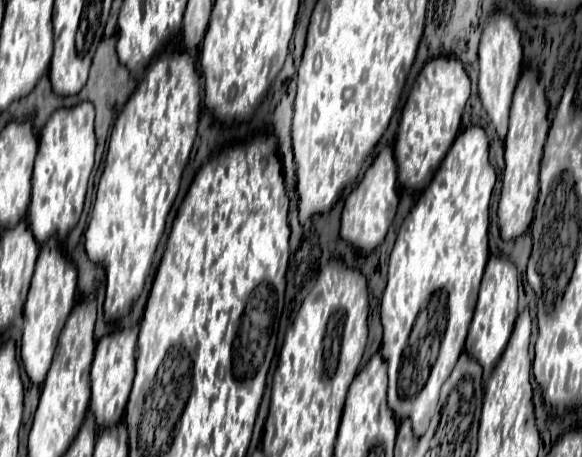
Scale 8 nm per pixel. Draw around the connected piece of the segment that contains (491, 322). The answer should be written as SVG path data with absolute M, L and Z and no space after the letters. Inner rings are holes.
M488 259L486 269L484 269L484 277L480 283L474 319L470 323L470 331L466 337L466 351L482 365L484 379L490 375L492 367L500 359L500 355L510 339L516 315L518 315L518 273L516 273L516 267L512 261Z

